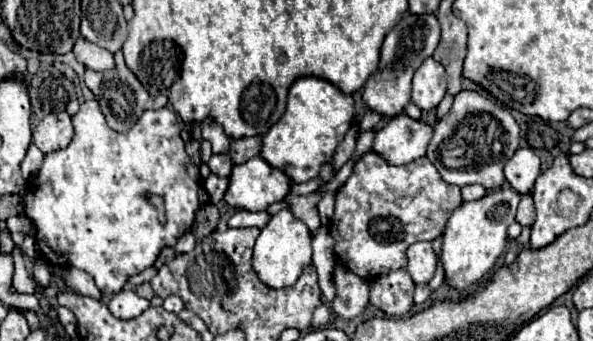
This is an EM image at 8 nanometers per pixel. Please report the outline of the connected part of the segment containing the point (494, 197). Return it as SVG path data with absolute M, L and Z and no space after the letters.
M506 183L498 189L488 189L482 199L462 203L458 209L452 211L442 235L442 263L446 279L452 287L466 289L494 267L496 259L506 247L506 229L510 223L514 223L518 201L520 193Z

